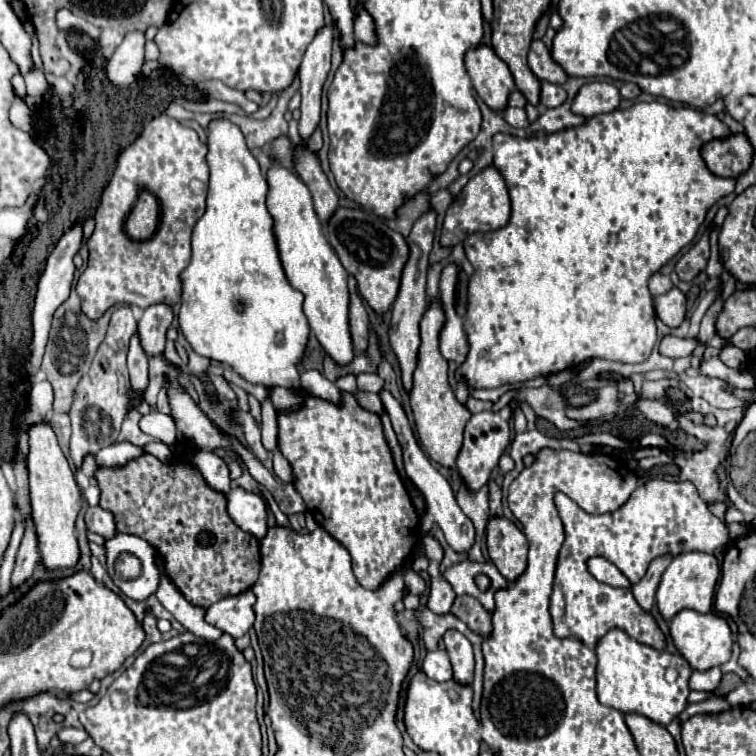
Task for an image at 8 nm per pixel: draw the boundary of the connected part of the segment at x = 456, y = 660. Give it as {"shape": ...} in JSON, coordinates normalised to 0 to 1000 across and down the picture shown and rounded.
{"shape":[[[595,832],[587,840],[587,851],[601,882],[601,898],[608,903],[622,903],[627,893],[627,866],[622,848],[608,835]]]}

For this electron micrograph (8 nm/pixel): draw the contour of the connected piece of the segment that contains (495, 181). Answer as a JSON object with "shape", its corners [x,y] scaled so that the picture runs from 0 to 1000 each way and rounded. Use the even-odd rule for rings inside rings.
{"shape":[[[643,221],[640,226],[635,226],[632,231],[627,231],[619,239],[619,245],[611,250],[611,255],[593,274],[582,324],[601,327],[601,324],[611,321],[622,308],[656,306],[656,303],[667,300],[667,295],[672,295],[672,290],[675,290],[675,261],[672,261],[669,242],[656,221]]]}

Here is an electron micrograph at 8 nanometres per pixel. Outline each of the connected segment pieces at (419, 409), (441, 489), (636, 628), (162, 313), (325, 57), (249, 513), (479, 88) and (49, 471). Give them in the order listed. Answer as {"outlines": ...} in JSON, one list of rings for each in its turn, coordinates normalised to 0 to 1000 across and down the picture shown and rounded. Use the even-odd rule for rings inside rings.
{"outlines":[[[[577,398],[566,406],[566,411],[556,427],[558,456],[556,456],[556,470],[553,470],[553,485],[548,491],[548,512],[542,517],[542,538],[548,546],[553,578],[561,589],[563,599],[569,602],[569,607],[587,618],[601,620],[603,602],[608,599],[611,581],[614,581],[614,565],[616,565],[619,554],[624,552],[624,546],[614,536],[606,533],[606,528],[601,525],[601,520],[595,515],[593,480],[582,470],[582,462],[579,462],[579,446],[582,446],[585,430],[587,430],[587,414],[585,414],[582,401]]],[[[505,515],[503,520],[503,528],[508,533],[508,541],[511,546],[516,549],[516,557],[519,557],[519,565],[526,575],[526,583],[529,583],[529,591],[534,597],[534,623],[540,628],[540,634],[558,649],[561,660],[563,660],[563,681],[557,685],[557,705],[562,708],[570,702],[570,696],[573,693],[582,694],[582,700],[587,702],[587,710],[590,716],[595,718],[595,724],[601,729],[619,729],[627,718],[627,697],[624,697],[624,689],[611,679],[611,673],[606,671],[603,665],[603,657],[598,652],[598,644],[595,639],[579,626],[579,620],[569,612],[569,607],[563,604],[563,599],[556,594],[556,589],[550,586],[548,581],[548,573],[545,573],[545,565],[540,560],[540,552],[532,541],[532,536],[519,525],[516,517]]],[[[862,634],[852,642],[847,642],[833,655],[828,668],[823,668],[817,676],[802,679],[802,681],[780,681],[780,679],[770,676],[746,652],[735,652],[733,665],[735,665],[735,673],[743,684],[743,694],[746,694],[746,705],[749,705],[749,713],[746,713],[743,726],[738,731],[733,784],[728,790],[728,811],[730,811],[730,821],[733,821],[733,840],[735,843],[762,843],[775,853],[788,853],[802,835],[823,832],[836,845],[841,845],[852,853],[860,853],[865,858],[878,858],[881,856],[878,837],[873,835],[868,819],[857,808],[852,808],[841,795],[836,795],[836,779],[820,779],[820,776],[794,771],[791,766],[786,766],[780,761],[775,745],[778,745],[780,737],[799,737],[802,742],[812,745],[831,763],[833,771],[844,771],[852,763],[860,742],[878,734],[878,731],[889,731],[892,737],[899,734],[899,731],[907,731],[907,729],[942,731],[944,726],[963,721],[966,713],[963,713],[960,694],[947,681],[939,679],[937,668],[929,663],[921,644],[910,636],[886,639],[886,636],[876,636],[876,634]]],[[[201,403],[190,409],[188,422],[183,425],[185,456],[196,472],[212,472],[217,467],[220,438],[228,427],[228,409],[222,403]]],[[[444,30],[429,33],[415,54],[407,60],[399,86],[397,86],[397,123],[399,123],[399,155],[394,163],[397,184],[407,189],[415,171],[423,163],[423,128],[426,128],[426,112],[437,94],[437,70],[439,57],[450,52],[450,41],[444,41]]],[[[312,644],[299,655],[299,660],[302,679],[320,702],[333,705],[339,713],[347,713],[354,705],[354,671],[344,652]]],[[[635,60],[616,73],[616,91],[632,128],[651,147],[667,147],[675,123],[683,118],[672,86],[648,62]]],[[[61,560],[45,562],[40,567],[37,626],[40,626],[40,668],[42,668],[40,679],[48,697],[53,745],[63,755],[93,753],[106,739],[106,724],[101,713],[101,684],[108,668],[108,655],[90,618],[87,604],[77,591],[74,575],[69,565]]]]}

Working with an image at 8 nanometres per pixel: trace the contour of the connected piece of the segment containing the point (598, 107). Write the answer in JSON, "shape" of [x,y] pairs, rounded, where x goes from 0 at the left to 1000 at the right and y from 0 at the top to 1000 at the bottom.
{"shape":[[[786,107],[767,115],[757,147],[762,152],[786,155],[794,149],[807,149],[820,139],[820,120],[815,112],[802,107]]]}

